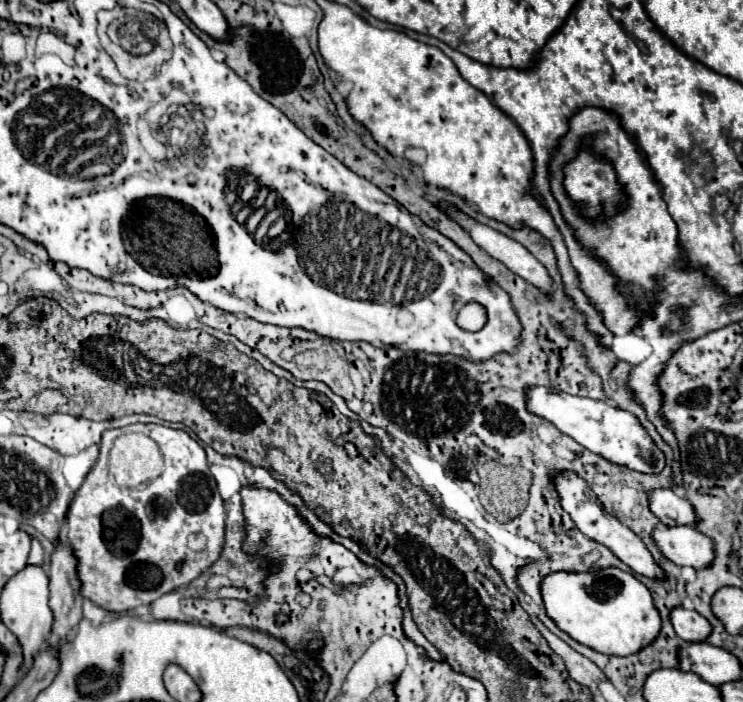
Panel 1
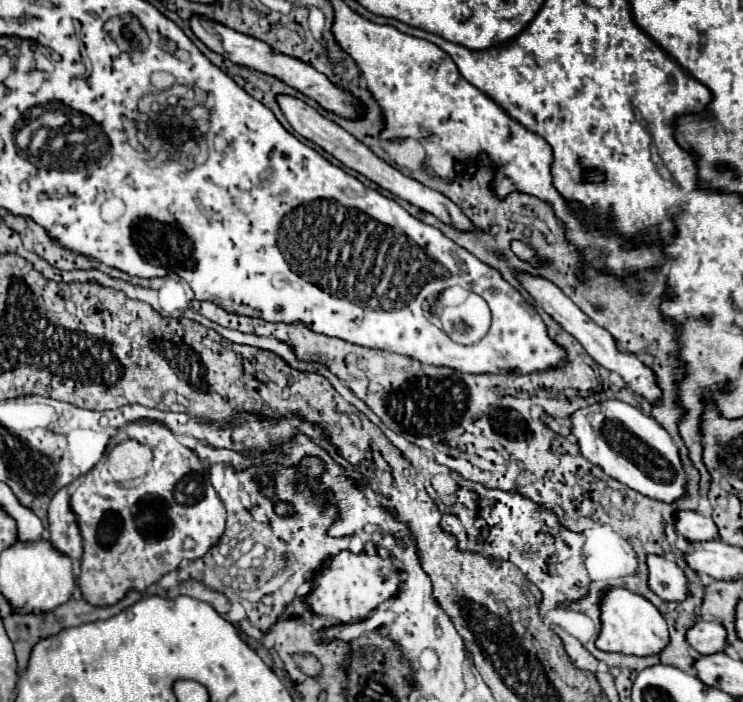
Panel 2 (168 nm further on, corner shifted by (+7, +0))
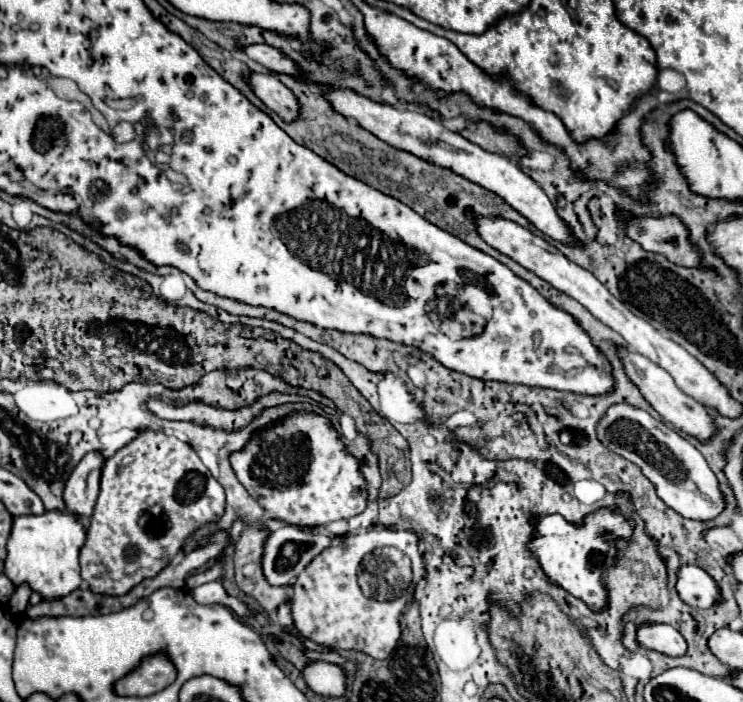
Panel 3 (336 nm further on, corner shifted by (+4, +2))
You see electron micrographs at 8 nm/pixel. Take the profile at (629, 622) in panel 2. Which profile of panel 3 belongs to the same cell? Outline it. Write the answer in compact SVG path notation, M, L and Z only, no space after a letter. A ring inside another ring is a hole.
M644 624L638 628L638 642L648 648L662 652L666 656L684 656L686 640L684 636L668 624Z

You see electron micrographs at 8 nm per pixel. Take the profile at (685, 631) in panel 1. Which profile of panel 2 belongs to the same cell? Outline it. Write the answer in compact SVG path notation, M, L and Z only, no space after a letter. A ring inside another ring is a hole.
M697 620L685 634L689 646L699 654L713 654L725 650L725 628L717 622Z

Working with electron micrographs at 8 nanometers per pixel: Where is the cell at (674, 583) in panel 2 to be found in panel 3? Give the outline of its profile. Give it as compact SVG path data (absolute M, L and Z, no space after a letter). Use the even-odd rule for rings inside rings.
M682 566L676 590L680 598L694 608L712 608L720 602L720 588L710 574L698 566Z

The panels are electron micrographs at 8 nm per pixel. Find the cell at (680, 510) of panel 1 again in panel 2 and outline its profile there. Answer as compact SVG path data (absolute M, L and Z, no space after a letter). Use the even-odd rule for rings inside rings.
M677 510L675 516L675 530L687 540L717 540L717 526L709 516L701 516L693 510Z

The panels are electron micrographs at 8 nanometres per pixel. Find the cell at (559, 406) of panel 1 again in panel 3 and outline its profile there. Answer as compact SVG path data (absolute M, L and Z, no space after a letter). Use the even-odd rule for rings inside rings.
M624 404L612 406L598 424L598 438L612 452L640 466L656 486L656 492L666 502L666 506L670 506L684 518L710 522L724 512L724 494L720 492L718 478L706 464L704 456L676 430L652 418L648 412Z

